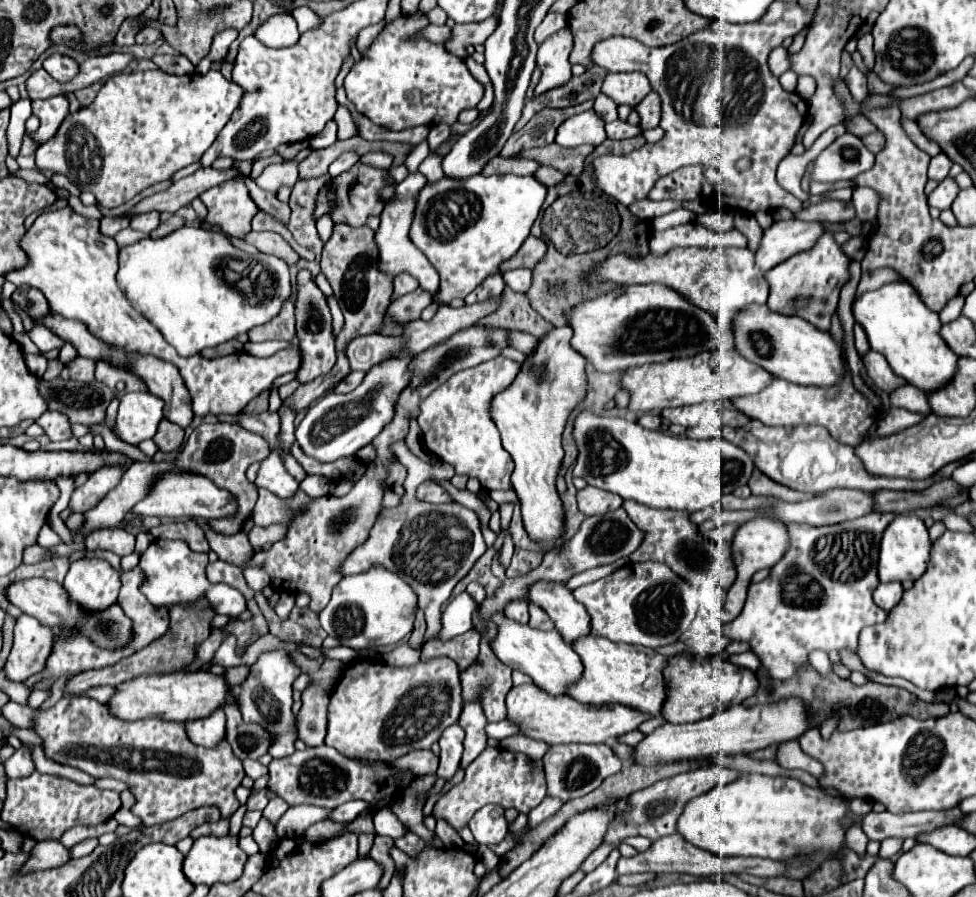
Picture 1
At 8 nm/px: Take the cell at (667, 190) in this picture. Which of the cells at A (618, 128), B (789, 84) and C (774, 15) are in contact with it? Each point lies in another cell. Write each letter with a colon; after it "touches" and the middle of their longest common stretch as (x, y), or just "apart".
A: apart
B: apart
C: touches (691, 165)

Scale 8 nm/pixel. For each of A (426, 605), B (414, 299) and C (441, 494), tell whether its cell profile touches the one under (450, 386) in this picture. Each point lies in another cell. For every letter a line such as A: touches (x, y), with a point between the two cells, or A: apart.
A: touches (446, 463)
B: apart
C: apart

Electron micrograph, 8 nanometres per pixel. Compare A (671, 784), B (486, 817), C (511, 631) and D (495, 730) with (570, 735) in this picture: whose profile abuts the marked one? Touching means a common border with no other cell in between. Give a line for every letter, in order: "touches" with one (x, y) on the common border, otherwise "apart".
A: apart
B: apart
C: touches (546, 690)
D: touches (518, 723)

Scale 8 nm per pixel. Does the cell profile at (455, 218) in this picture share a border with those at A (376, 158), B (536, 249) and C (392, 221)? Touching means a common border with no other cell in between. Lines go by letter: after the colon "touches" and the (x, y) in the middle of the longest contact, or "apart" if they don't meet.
A: apart
B: touches (513, 255)
C: touches (418, 247)

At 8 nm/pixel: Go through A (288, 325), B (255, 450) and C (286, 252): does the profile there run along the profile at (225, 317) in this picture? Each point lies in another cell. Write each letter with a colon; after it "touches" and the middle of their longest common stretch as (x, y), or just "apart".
A: touches (271, 319)
B: apart
C: touches (279, 258)

